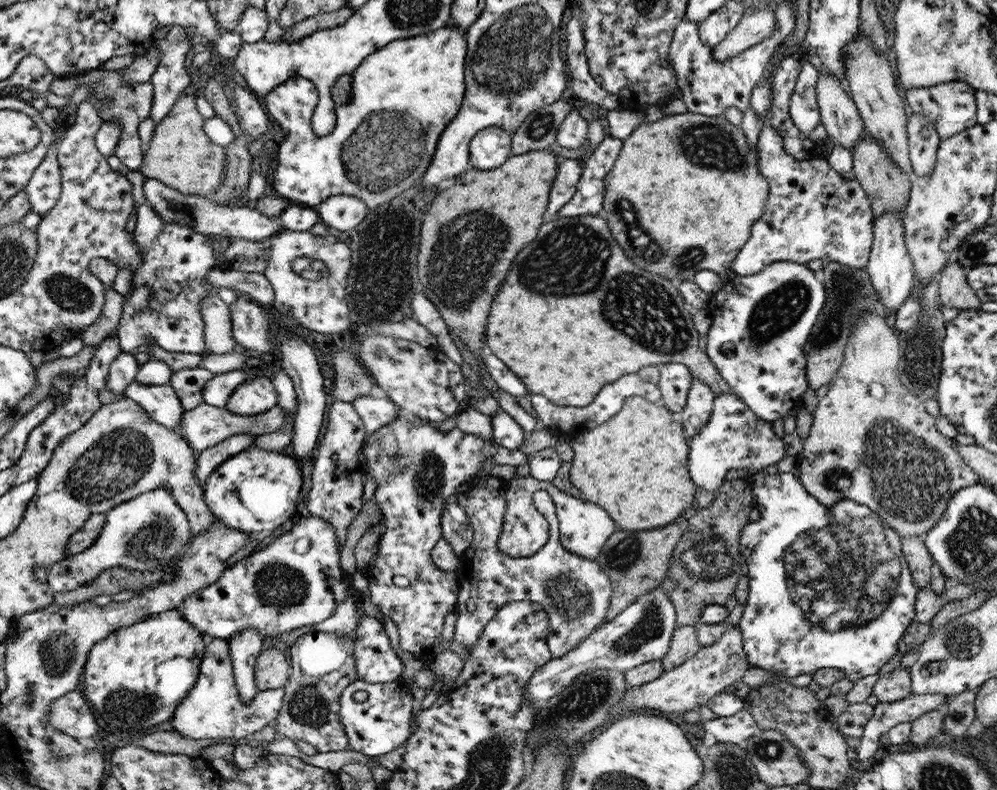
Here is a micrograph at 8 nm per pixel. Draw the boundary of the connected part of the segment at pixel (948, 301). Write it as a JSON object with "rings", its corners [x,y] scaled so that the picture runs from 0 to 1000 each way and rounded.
{"rings":[[[956,327],[941,348],[943,380],[951,390],[983,391],[983,378],[970,356],[970,342]]]}

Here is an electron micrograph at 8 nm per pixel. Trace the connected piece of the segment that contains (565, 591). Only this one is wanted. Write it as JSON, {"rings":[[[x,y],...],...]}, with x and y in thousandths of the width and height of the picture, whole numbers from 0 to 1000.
{"rings":[[[473,603],[460,616],[458,637],[465,643],[474,666],[474,684],[460,705],[456,725],[460,753],[456,765],[459,784],[455,794],[455,813],[465,822],[477,819],[483,800],[493,781],[510,763],[534,761],[551,778],[552,809],[549,811],[554,834],[566,830],[590,809],[608,784],[614,753],[614,734],[601,719],[599,709],[575,703],[562,686],[558,639],[548,620],[534,627],[536,641],[550,659],[550,684],[540,697],[528,706],[514,706],[499,695],[499,677],[506,662],[508,609],[502,603]]]}

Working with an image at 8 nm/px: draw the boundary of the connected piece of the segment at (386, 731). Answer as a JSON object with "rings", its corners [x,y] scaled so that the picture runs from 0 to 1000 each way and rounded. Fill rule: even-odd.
{"rings":[[[359,859],[343,875],[341,886],[343,896],[340,910],[351,934],[353,949],[372,958],[381,957],[399,947],[413,929],[413,877],[410,868],[402,861],[385,866],[369,866],[368,862]],[[359,873],[369,876],[369,884],[365,889],[355,887],[355,876]]]}

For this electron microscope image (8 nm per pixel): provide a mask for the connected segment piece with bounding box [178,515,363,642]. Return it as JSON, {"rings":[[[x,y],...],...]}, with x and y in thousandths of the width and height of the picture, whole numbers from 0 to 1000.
{"rings":[[[310,652],[298,657],[295,666],[275,686],[255,696],[248,705],[228,718],[215,739],[194,749],[179,770],[207,809],[217,808],[231,813],[234,805],[247,795],[261,800],[265,808],[275,808],[297,795],[319,790],[331,782],[337,768],[349,754],[357,763],[363,753],[364,749],[354,741],[353,728],[341,718],[341,689],[336,668],[324,654]]]}

